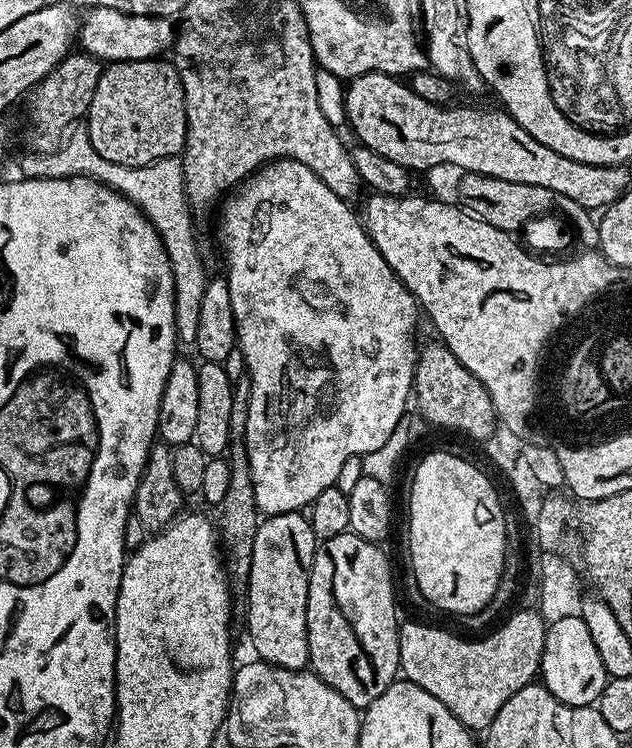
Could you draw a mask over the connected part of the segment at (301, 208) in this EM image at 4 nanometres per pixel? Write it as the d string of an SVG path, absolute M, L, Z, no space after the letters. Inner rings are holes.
M283 159L271 161L265 164L264 167L256 169L247 180L243 181L242 186L237 187L235 191L223 201L223 204L224 213L220 216L220 244L224 247L224 260L228 263L226 279L228 282L228 289L230 290L230 306L234 306L238 352L239 355L244 355L245 366L243 367L246 369L249 378L252 379L249 418L246 419L246 428L242 435L242 441L245 450L248 452L249 470L253 478L254 498L256 499L259 511L263 513L265 517L277 516L283 512L299 512L311 506L314 502L314 498L318 498L318 494L322 494L322 490L326 490L335 485L338 474L342 470L342 466L345 462L355 456L362 458L367 452L378 450L378 446L382 446L382 442L386 442L386 438L390 438L390 434L394 434L394 430L401 427L403 420L400 419L404 416L404 407L406 407L407 404L410 404L410 397L414 392L414 361L418 355L418 343L416 344L416 312L418 316L418 305L410 294L410 290L396 277L394 270L390 270L386 258L382 258L382 254L374 246L374 242L368 237L367 232L364 230L361 217L357 215L357 213L356 216L352 213L352 208L348 205L351 203L349 203L345 197L334 194L330 190L330 186L326 186L326 182L322 182L322 178L318 178L318 174L314 174L310 170L310 166L302 166L302 162L298 162L297 160Z

